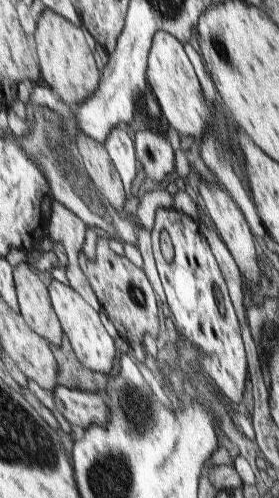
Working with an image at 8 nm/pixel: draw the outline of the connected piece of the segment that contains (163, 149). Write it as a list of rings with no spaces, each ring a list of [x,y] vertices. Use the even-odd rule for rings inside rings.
[[[150,130],[134,133],[137,159],[143,175],[149,182],[160,183],[175,170],[174,154],[170,140],[165,135]]]

